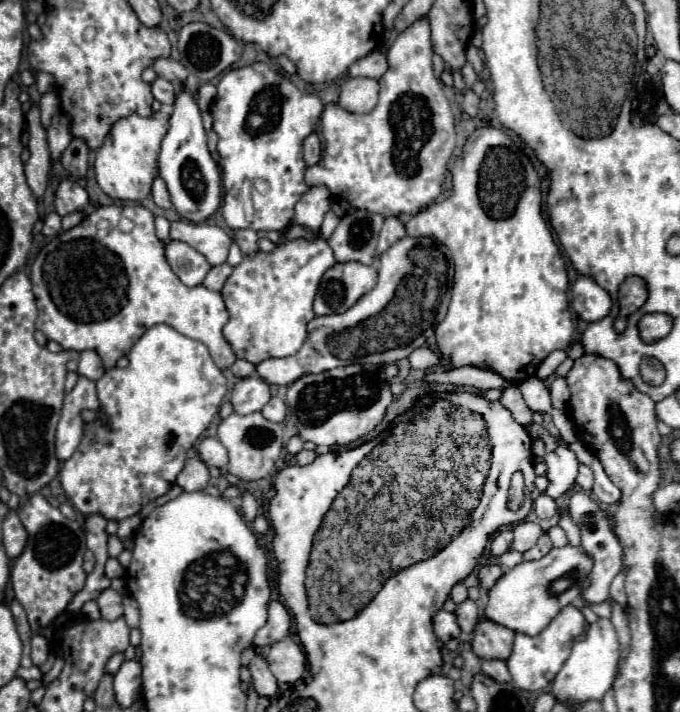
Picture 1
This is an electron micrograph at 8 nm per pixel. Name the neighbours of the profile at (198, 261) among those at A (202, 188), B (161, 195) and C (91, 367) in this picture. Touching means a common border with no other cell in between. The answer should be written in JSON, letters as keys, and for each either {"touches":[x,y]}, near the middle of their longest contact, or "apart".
{"A":"apart","B":"apart","C":"apart"}

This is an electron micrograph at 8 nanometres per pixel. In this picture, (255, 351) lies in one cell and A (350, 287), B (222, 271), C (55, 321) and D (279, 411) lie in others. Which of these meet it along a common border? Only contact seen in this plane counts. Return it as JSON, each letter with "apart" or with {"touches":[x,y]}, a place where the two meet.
{"A":{"touches":[318,288]},"B":{"touches":[226,278]},"C":{"touches":[226,323]},"D":"apart"}

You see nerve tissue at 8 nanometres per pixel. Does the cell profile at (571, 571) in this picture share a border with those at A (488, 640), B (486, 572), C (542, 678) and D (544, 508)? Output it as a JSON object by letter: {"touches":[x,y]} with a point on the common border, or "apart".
{"A":{"touches":[499,624]},"B":{"touches":[495,581]},"C":{"touches":[548,622]},"D":"apart"}

